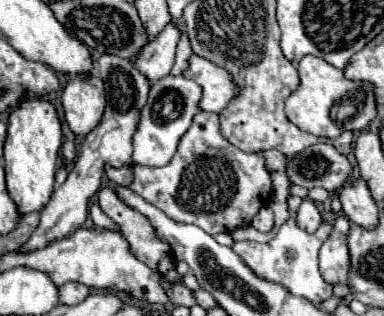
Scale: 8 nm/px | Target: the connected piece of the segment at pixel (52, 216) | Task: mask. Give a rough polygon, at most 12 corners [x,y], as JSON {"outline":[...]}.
{"outline":[[102,56],[108,100],[66,182],[16,252],[46,248],[88,218],[104,168],[132,164],[150,82]]}

